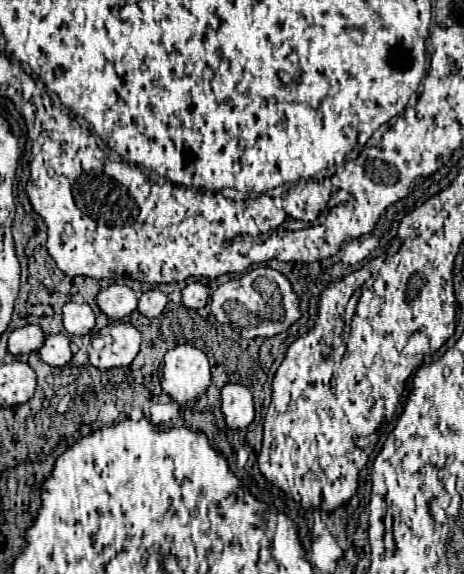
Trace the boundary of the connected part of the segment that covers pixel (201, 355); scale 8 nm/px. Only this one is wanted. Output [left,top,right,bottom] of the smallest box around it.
[161,342,211,402]

